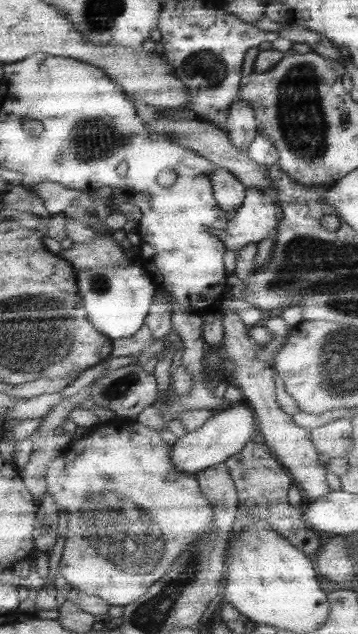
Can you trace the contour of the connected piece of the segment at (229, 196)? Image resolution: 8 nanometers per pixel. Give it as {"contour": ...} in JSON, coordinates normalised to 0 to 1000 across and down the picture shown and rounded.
{"contour":[[[603,263],[603,273],[592,279],[598,301],[609,323],[620,323],[620,333],[670,333],[682,326],[682,317],[698,304],[698,295],[682,292],[648,270]]]}

